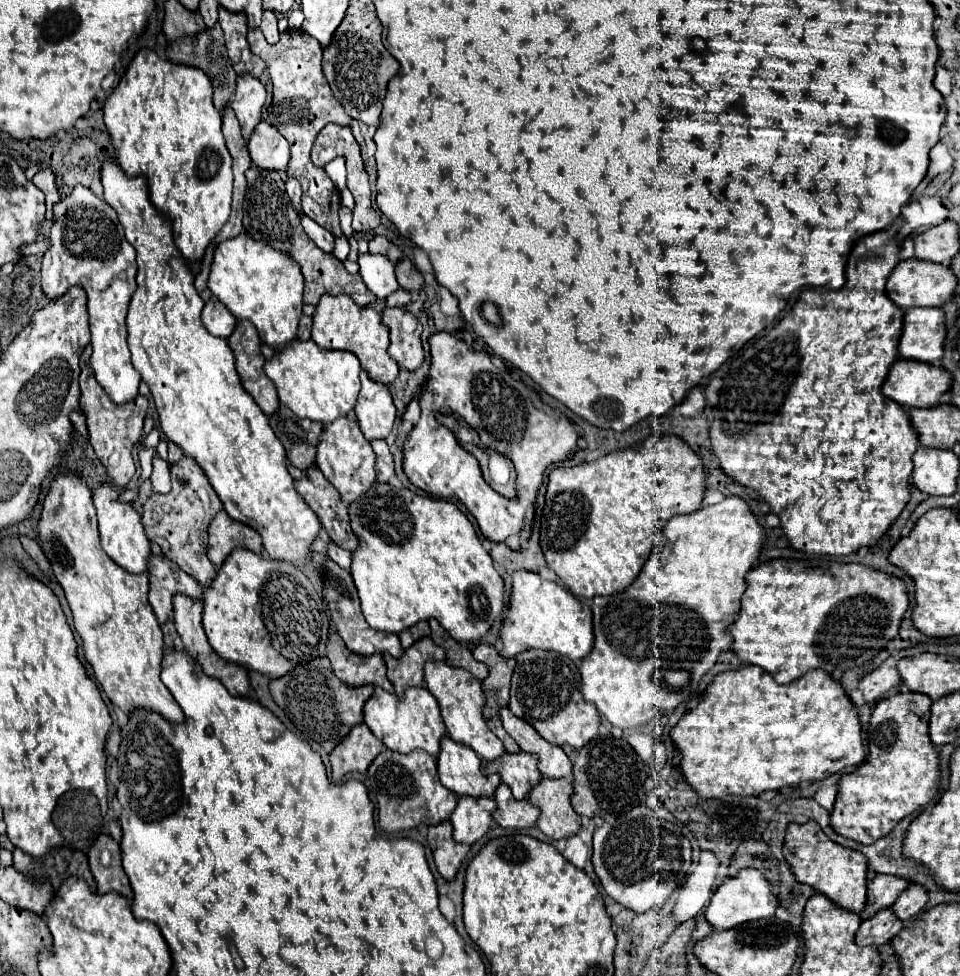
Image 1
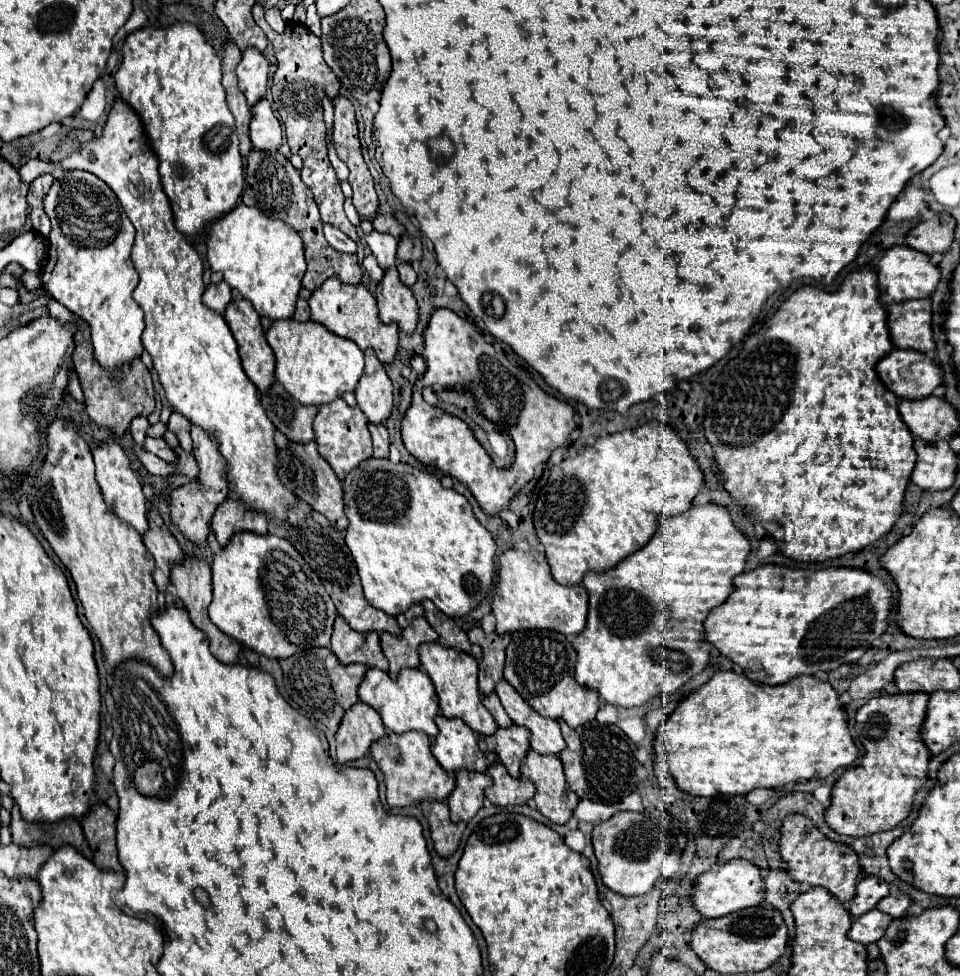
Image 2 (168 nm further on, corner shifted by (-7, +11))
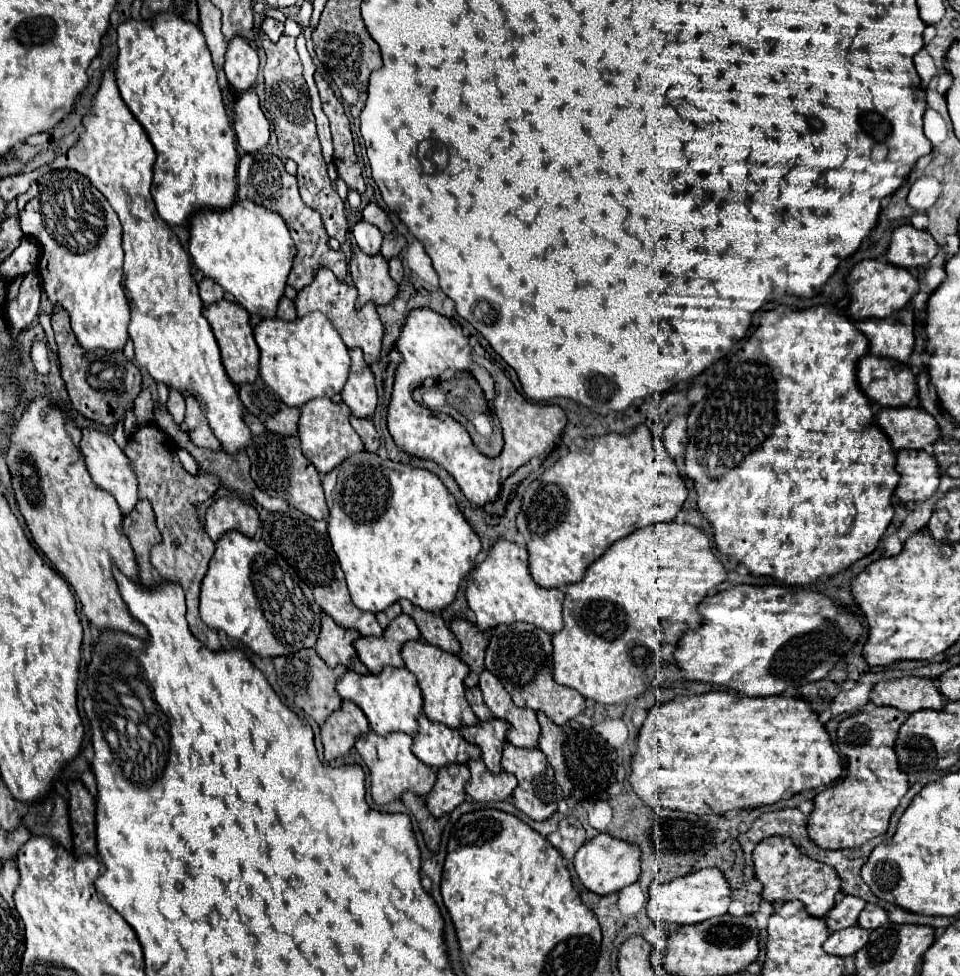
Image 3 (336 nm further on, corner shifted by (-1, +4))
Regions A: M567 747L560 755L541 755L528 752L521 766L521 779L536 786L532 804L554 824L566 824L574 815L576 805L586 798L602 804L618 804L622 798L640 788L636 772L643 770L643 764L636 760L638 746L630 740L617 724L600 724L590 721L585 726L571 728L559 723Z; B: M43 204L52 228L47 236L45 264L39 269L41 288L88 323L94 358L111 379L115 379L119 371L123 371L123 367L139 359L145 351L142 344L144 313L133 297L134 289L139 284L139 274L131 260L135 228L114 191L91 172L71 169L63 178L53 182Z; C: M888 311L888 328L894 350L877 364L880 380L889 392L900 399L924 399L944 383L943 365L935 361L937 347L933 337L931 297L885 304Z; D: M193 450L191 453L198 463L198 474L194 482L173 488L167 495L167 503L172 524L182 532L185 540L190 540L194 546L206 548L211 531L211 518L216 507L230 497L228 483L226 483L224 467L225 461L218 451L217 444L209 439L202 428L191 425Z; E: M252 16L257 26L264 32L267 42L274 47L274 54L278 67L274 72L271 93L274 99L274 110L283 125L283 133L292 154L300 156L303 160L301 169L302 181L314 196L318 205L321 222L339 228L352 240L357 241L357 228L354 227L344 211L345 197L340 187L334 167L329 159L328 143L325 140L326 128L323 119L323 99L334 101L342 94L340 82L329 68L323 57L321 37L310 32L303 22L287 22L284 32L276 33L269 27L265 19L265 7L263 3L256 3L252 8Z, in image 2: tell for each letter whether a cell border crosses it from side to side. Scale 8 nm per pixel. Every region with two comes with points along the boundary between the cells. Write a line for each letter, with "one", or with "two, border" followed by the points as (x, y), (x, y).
A: two, border (559, 755), (566, 784), (580, 799)
B: one
C: two, border (895, 347), (923, 351), (934, 359)
D: one
E: one

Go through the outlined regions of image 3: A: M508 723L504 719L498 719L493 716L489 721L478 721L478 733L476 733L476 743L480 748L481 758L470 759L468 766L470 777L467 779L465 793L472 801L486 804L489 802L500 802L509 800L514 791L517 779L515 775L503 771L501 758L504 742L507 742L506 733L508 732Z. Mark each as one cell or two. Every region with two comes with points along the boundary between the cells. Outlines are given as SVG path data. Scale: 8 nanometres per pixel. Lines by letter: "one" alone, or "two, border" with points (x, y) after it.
A: two, border (481, 758), (488, 770), (495, 773), (500, 770), (502, 771)

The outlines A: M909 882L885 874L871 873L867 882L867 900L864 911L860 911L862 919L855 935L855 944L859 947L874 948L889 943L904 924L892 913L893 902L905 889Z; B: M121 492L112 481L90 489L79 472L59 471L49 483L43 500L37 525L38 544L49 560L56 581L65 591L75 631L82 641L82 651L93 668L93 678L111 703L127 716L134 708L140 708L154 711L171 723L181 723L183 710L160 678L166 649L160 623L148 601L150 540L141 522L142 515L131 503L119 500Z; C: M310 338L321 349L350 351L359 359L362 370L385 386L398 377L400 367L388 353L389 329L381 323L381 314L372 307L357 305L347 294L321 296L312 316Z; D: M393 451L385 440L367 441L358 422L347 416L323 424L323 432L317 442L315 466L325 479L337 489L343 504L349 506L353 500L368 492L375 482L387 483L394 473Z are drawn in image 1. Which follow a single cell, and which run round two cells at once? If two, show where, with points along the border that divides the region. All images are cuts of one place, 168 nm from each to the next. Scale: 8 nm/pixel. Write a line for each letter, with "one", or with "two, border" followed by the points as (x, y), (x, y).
A: two, border (889, 908), (886, 907), (861, 920)
B: two, border (92, 489), (91, 499), (102, 548), (126, 570), (146, 572)
C: one
D: two, border (370, 442), (375, 458), (374, 471), (377, 481)

